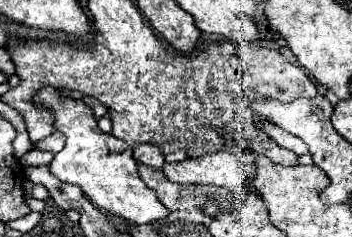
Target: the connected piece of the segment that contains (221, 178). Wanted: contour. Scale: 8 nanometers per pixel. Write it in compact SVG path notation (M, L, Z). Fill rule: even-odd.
M216 151L208 153L202 157L188 157L178 163L164 163L164 175L174 181L174 183L184 183L184 185L196 185L196 183L212 183L230 189L236 193L236 201L244 199L246 187L240 179L240 157L230 151Z

